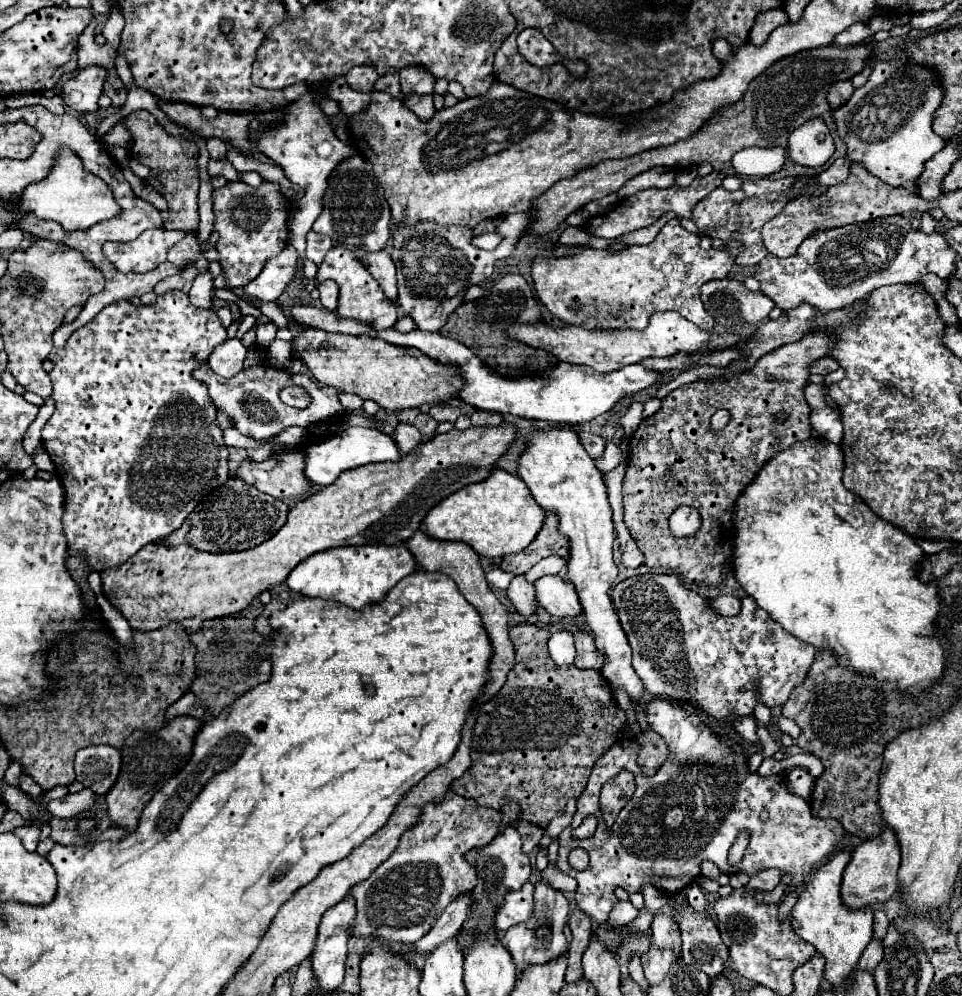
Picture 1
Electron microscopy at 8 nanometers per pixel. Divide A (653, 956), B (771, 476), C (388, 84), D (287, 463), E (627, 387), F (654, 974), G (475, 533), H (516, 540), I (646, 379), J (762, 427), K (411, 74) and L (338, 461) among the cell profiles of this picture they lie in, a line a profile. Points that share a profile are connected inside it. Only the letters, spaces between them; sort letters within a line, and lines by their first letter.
A F
B
C
D
E I
G H
J
K
L

